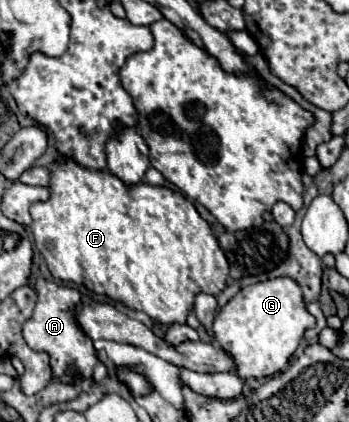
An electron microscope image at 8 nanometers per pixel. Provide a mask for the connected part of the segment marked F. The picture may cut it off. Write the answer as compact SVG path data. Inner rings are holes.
M65 159L65 163L51 173L49 189L49 201L31 207L31 229L35 245L55 279L85 285L89 291L107 295L129 309L143 311L155 323L163 325L185 323L187 315L193 311L195 295L209 293L217 297L225 289L229 277L225 253L213 237L207 221L201 219L193 203L181 197L181 193L147 183L127 187L111 173L83 169L71 159Z

